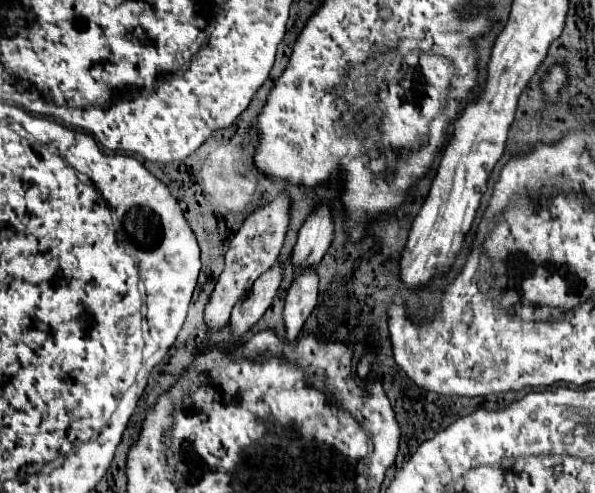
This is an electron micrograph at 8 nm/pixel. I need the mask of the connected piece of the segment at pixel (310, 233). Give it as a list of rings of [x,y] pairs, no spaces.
[[[320,205],[308,217],[308,221],[302,225],[300,235],[298,235],[298,243],[292,251],[290,263],[296,267],[296,273],[304,271],[308,267],[316,267],[320,263],[326,249],[330,247],[332,233],[334,233],[334,225],[332,225],[330,207]]]

